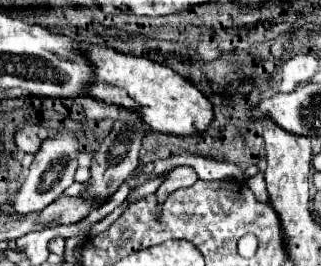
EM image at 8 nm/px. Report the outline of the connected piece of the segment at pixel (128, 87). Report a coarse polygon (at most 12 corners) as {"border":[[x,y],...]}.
{"border":[[109,47],[87,95],[159,133],[205,133],[211,101],[171,67]]}

